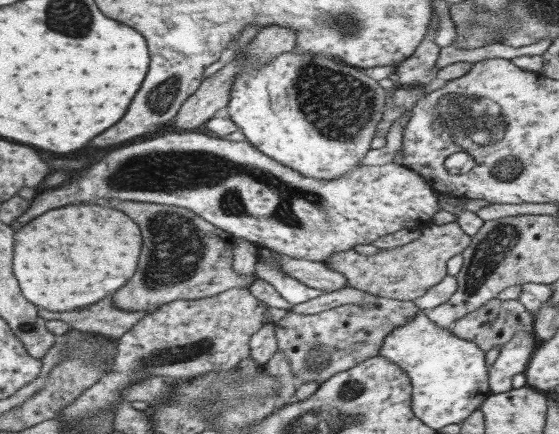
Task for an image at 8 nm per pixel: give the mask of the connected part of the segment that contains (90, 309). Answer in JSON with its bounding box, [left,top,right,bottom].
[36,298,148,339]

